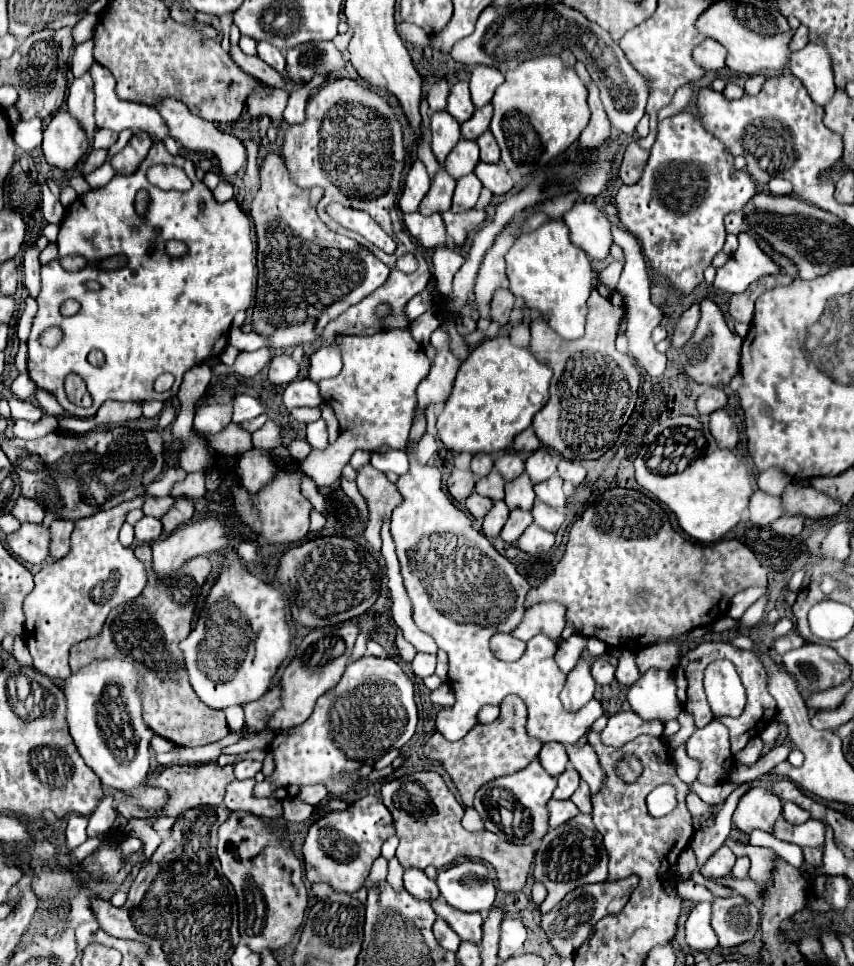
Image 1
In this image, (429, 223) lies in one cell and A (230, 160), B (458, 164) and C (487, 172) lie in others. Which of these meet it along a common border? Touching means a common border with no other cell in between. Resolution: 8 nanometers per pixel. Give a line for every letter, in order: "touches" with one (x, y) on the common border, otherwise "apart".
A: apart
B: apart
C: apart

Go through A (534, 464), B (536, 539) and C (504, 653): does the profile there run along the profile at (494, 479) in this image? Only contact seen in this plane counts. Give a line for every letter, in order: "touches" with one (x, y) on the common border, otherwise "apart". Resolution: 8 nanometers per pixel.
A: apart
B: apart
C: apart

